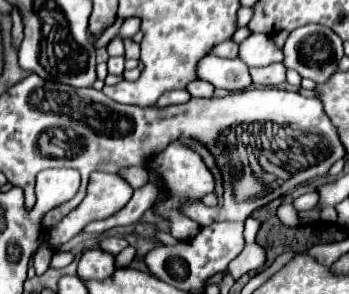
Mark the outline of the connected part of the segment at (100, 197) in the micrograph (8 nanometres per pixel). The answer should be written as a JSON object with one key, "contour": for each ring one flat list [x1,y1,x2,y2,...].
{"contour":[[93,171,91,179,89,179,89,185,87,185,85,199,81,201,81,205,77,209,73,209,67,217,63,217,63,221,59,221,57,229,51,229,51,233,47,233,47,243,53,245,53,247,59,247,59,245,71,241,73,237,77,237,83,231,83,227,87,223,97,221,97,219,107,219,107,217,115,215,117,211,121,211,129,203,131,197,133,197,133,189,131,189,131,185,125,179,121,179,119,175]]}

